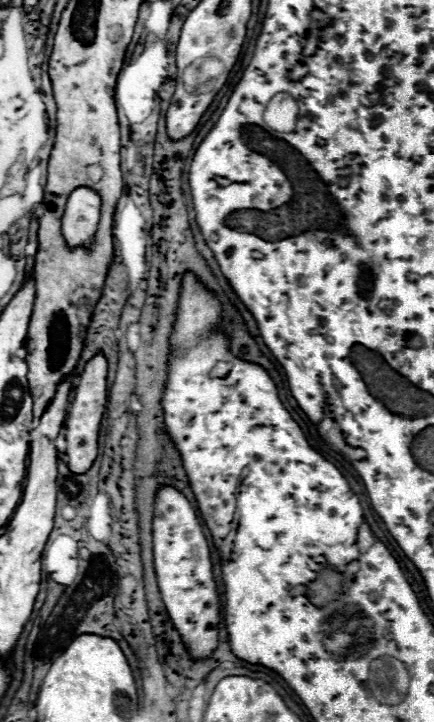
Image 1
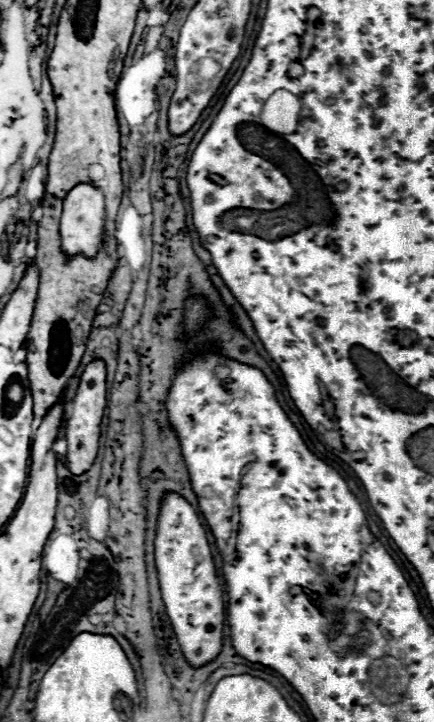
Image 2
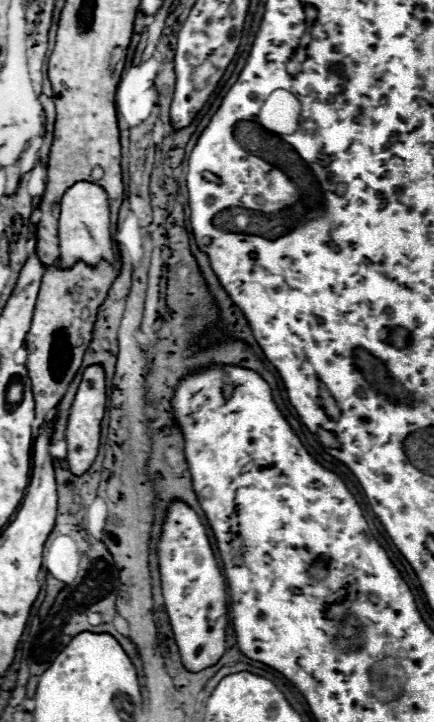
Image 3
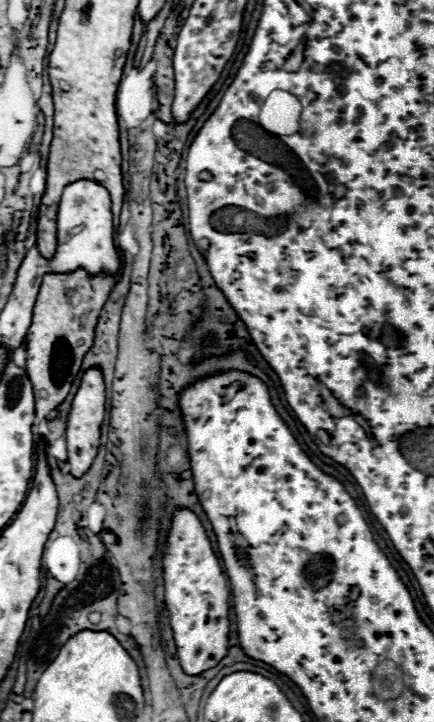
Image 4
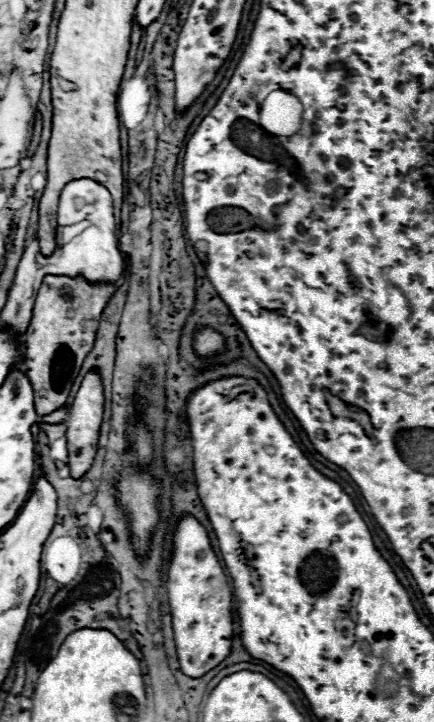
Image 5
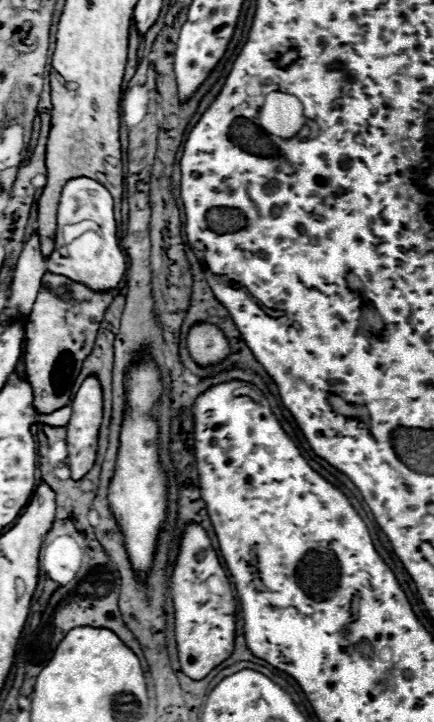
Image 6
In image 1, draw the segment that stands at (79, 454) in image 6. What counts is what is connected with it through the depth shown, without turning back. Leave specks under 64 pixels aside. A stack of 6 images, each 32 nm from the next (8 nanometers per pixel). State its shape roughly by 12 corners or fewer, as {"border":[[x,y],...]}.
{"border":[[102,354],[82,370],[68,408],[66,456],[86,472],[106,410]]}

